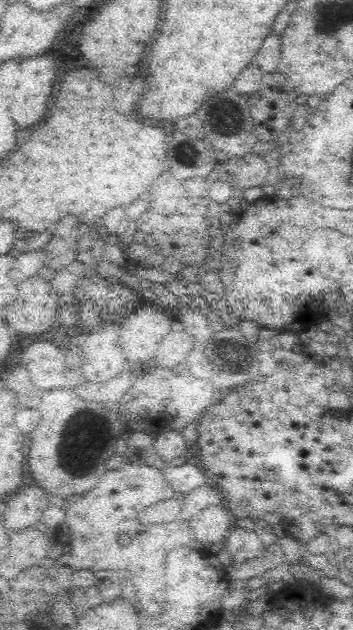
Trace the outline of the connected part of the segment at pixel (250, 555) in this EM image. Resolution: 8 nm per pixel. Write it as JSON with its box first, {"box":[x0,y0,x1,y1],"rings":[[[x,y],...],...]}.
{"box":[224,526,267,563],"rings":[[[234,526],[225,539],[224,546],[229,550],[233,563],[253,562],[255,558],[263,556],[267,546],[259,539],[257,532]]]}

